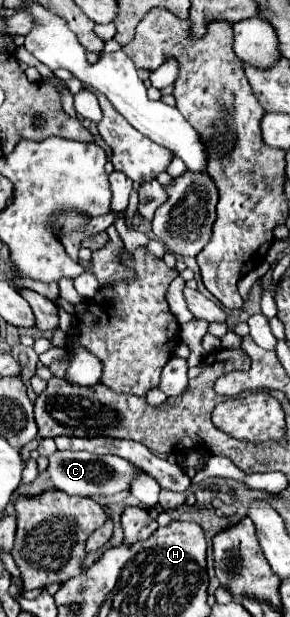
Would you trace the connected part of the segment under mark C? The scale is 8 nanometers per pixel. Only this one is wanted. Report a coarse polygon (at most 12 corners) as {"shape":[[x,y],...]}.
{"shape":[[55,451],[49,469],[67,495],[129,489],[137,465],[117,455]]}

